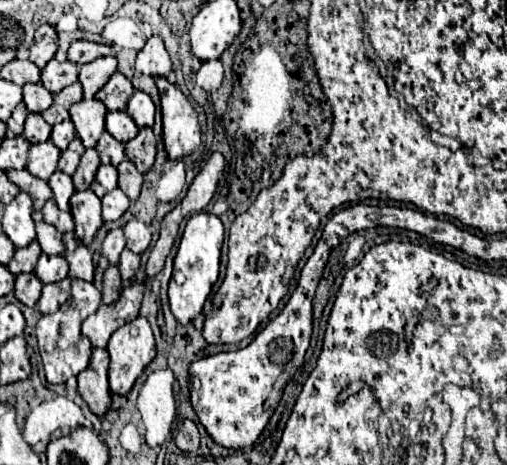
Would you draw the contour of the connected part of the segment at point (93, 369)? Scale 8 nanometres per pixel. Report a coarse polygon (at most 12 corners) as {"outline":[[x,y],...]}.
{"outline":[[93,349],[77,375],[79,393],[95,415],[111,409],[109,353]]}

